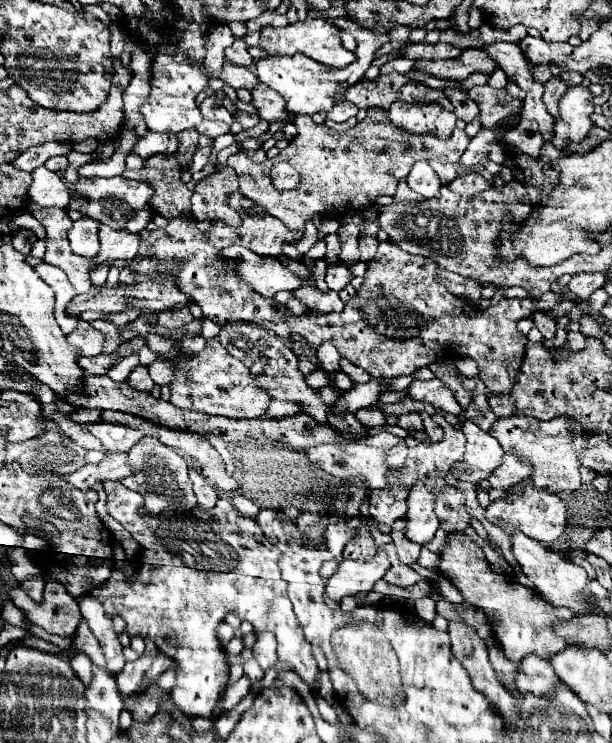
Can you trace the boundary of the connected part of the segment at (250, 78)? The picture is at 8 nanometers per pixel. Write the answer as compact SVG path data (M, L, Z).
M225 62L225 66L223 66L223 70L217 74L225 84L229 84L229 86L233 86L235 90L237 88L253 88L255 84L257 84L257 78L255 78L255 74L251 72L251 68L247 68L247 66L235 66L235 64L231 64L231 62Z

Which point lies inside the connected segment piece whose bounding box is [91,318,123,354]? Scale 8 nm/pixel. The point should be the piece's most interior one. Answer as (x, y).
(112, 334)

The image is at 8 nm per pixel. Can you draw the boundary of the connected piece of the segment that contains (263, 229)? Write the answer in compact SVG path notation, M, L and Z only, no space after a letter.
M231 194L229 196L229 206L231 208L235 208L239 214L241 214L241 218L243 218L243 224L239 226L239 228L227 228L225 224L221 224L221 222L217 222L209 232L207 232L207 238L209 238L209 242L215 246L215 248L225 248L225 246L229 246L229 244L241 244L241 246L245 246L245 248L249 248L249 250L253 250L253 252L257 252L257 254L261 254L261 256L275 256L275 258L279 258L279 260L287 260L287 256L283 254L283 250L281 250L281 244L289 244L289 242L295 242L295 240L299 240L301 236L303 236L303 232L291 232L291 230L287 230L285 226L283 226L283 222L281 220L277 220L277 218L273 218L273 216L249 216L247 214L247 210L251 208L251 202L249 200L245 200L241 194Z

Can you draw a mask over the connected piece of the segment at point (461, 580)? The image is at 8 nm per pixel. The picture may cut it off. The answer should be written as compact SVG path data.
M453 532L447 540L447 572L441 570L447 580L461 592L463 600L475 608L481 608L489 616L489 624L493 630L493 638L501 644L501 650L507 660L519 664L525 656L537 654L543 658L551 658L553 654L565 650L569 644L563 638L557 638L549 614L547 602L535 592L525 588L523 584L515 582L507 574L493 572L487 566L483 550L471 542L467 536Z

